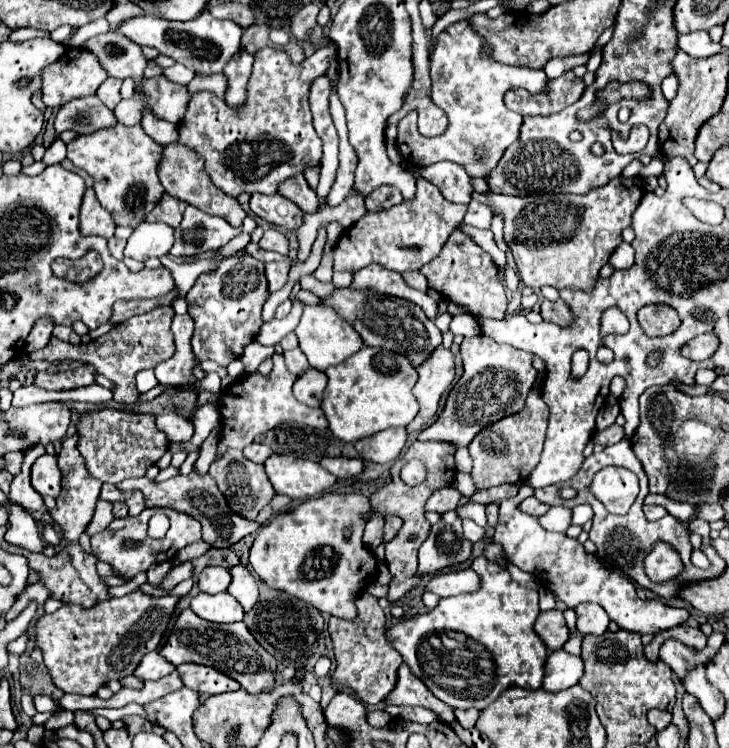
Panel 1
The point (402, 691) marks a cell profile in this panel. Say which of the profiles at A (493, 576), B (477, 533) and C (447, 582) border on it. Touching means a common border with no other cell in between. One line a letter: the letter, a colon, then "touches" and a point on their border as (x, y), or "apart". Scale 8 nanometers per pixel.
A: touches (427, 686)
B: apart
C: apart

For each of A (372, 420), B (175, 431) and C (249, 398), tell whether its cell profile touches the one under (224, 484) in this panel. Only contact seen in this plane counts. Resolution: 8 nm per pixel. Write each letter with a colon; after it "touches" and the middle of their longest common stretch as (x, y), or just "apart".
A: apart
B: apart
C: touches (233, 448)

